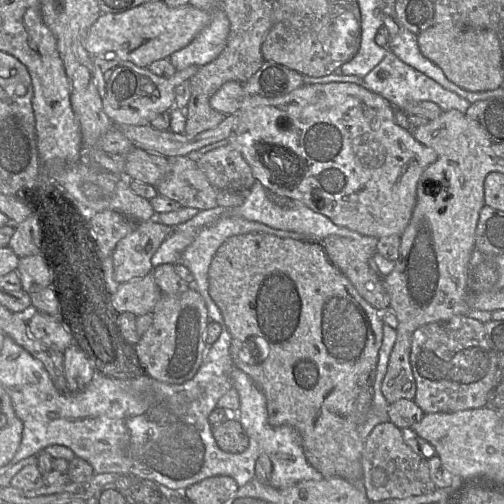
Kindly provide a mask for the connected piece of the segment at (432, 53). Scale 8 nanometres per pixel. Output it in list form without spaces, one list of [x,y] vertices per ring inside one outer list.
[[[439,24],[417,34],[424,57],[436,64],[448,80],[462,89],[481,92],[495,90],[503,81],[502,53],[496,34],[488,29],[457,28]]]

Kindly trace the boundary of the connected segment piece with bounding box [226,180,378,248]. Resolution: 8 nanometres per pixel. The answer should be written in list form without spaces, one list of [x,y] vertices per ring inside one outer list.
[[[256,180],[253,186],[245,194],[243,203],[238,207],[226,209],[226,211],[231,215],[255,221],[273,229],[300,233],[307,238],[306,240],[322,240],[328,236],[338,235],[351,238],[361,244],[368,245],[373,248],[376,248],[378,242],[378,238],[376,237],[366,236],[348,228],[336,225],[328,217],[311,210],[300,201],[294,201],[294,207],[279,207],[271,201],[269,192],[265,187]]]

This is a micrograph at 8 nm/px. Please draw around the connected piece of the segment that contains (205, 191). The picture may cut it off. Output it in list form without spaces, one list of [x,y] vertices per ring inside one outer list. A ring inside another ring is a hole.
[[[189,156],[168,158],[167,171],[155,188],[158,195],[177,202],[181,208],[204,211],[217,207],[217,191]]]

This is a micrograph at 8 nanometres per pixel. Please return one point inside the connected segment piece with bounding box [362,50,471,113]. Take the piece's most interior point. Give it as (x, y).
(404, 86)

